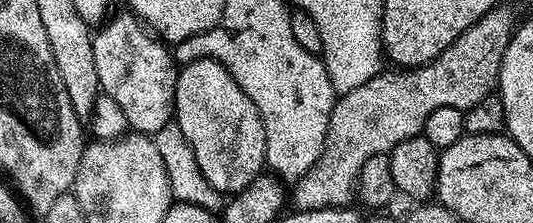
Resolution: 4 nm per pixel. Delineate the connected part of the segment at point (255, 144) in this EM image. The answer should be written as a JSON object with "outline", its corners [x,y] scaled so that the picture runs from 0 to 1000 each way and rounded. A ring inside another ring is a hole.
{"outline":[[[392,269],[377,283],[379,318],[371,332],[364,386],[334,381],[326,417],[326,529],[330,561],[353,628],[360,664],[360,700],[390,825],[422,879],[450,865],[473,807],[480,807],[493,776],[499,744],[499,578],[492,552],[488,502],[473,448],[443,377],[443,359],[428,327],[411,278]]]}

